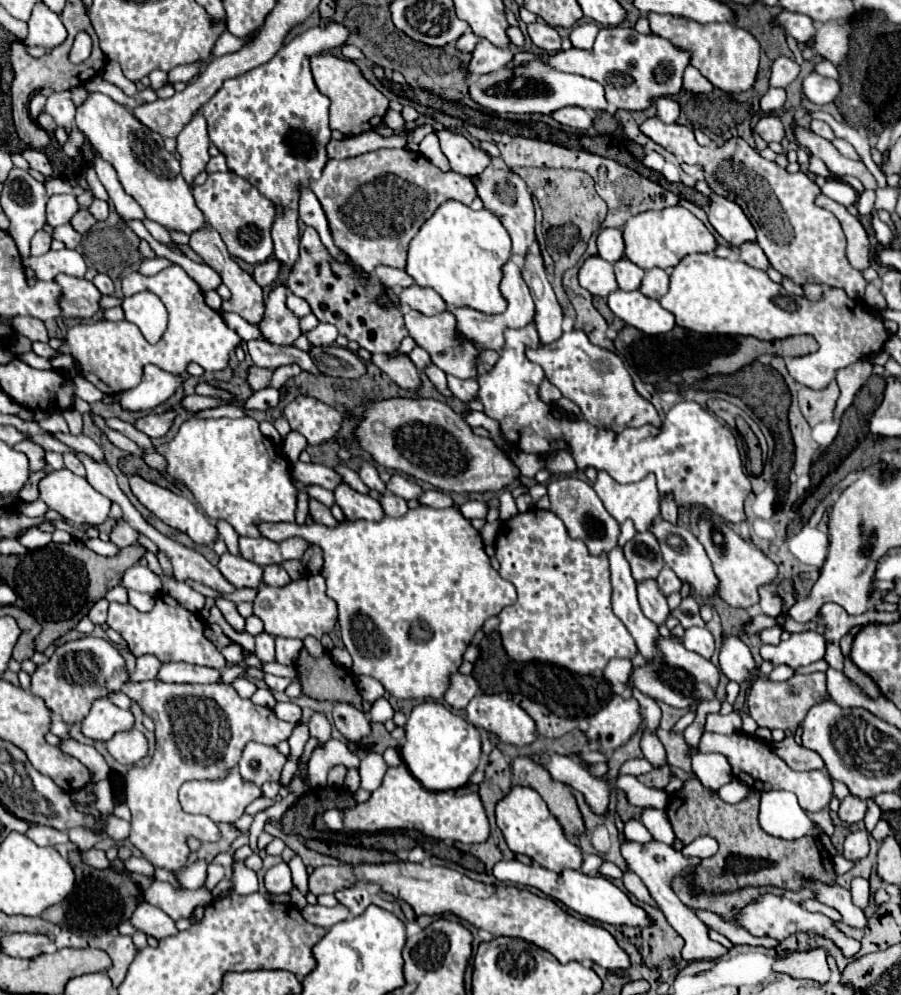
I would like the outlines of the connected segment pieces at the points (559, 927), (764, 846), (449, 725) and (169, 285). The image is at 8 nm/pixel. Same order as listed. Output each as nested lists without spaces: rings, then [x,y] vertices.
[[[390,862],[390,864],[342,864],[342,866],[322,866],[316,868],[310,876],[310,892],[326,894],[336,892],[338,888],[346,888],[346,884],[356,882],[376,882],[384,888],[384,892],[408,902],[416,916],[422,914],[444,914],[452,912],[458,918],[470,922],[480,930],[488,930],[494,936],[512,936],[522,938],[526,942],[534,942],[536,946],[550,950],[562,964],[566,962],[582,962],[592,960],[606,970],[628,970],[630,956],[618,946],[610,932],[600,926],[588,924],[582,918],[576,918],[562,910],[552,898],[542,898],[532,894],[526,888],[506,886],[506,884],[482,884],[470,880],[458,870],[446,866],[424,866],[412,862]]]
[[[698,778],[686,780],[678,792],[668,796],[666,814],[676,834],[676,850],[682,848],[682,842],[692,842],[698,836],[712,836],[720,844],[720,850],[714,856],[704,858],[696,874],[690,876],[696,890],[702,888],[726,892],[742,886],[778,886],[786,890],[800,890],[806,886],[808,878],[830,882],[836,880],[832,856],[828,852],[826,856],[822,854],[818,838],[804,836],[800,840],[782,840],[766,834],[758,824],[758,808],[758,790],[752,790],[750,796],[740,804],[726,804],[714,790],[704,788]]]
[[[440,702],[418,704],[406,722],[406,742],[400,748],[404,764],[428,790],[456,790],[466,786],[482,756],[480,730]]]
[[[170,264],[154,276],[142,276],[140,272],[128,274],[121,282],[124,297],[133,296],[141,291],[152,292],[160,296],[162,304],[168,310],[168,328],[156,344],[150,344],[136,324],[108,322],[100,320],[94,324],[78,324],[68,330],[64,344],[58,348],[64,354],[70,354],[78,366],[80,374],[92,382],[104,394],[122,394],[140,384],[142,368],[146,364],[158,364],[166,372],[186,372],[190,362],[200,364],[204,370],[216,372],[224,370],[230,360],[230,352],[242,342],[240,336],[230,330],[220,312],[212,310],[204,302],[202,288],[178,266]]]

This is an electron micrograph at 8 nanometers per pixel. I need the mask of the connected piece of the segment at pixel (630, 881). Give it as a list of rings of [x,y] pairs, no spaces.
[[[626,870],[626,874],[624,874],[624,886],[628,888],[628,892],[632,892],[640,902],[646,902],[646,904],[652,904],[652,906],[656,906],[654,904],[654,900],[652,900],[652,896],[648,894],[648,890],[646,890],[646,886],[642,884],[642,880],[632,872],[632,870]]]

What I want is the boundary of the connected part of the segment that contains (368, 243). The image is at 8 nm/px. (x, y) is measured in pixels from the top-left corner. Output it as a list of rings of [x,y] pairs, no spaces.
[[[380,148],[348,160],[328,160],[322,178],[314,180],[310,190],[326,212],[334,244],[366,272],[378,264],[404,268],[408,242],[438,204],[458,200],[470,206],[476,198],[474,184],[466,176],[442,172],[420,152],[406,148]]]

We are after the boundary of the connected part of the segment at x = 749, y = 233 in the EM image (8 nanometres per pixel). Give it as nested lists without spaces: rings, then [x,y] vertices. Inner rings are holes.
[[[716,196],[708,206],[708,220],[714,226],[714,230],[732,246],[742,244],[742,240],[754,240],[756,230],[744,210],[722,196]]]

